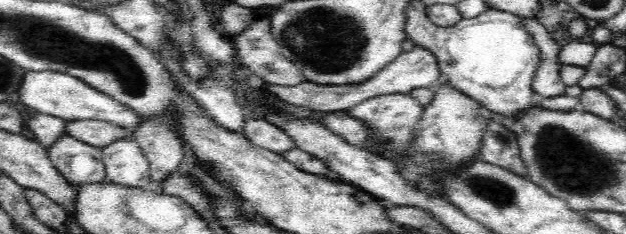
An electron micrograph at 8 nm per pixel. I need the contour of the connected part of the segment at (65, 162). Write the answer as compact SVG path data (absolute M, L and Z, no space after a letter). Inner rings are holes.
M67 133L58 137L47 150L53 166L69 183L104 181L102 148Z

